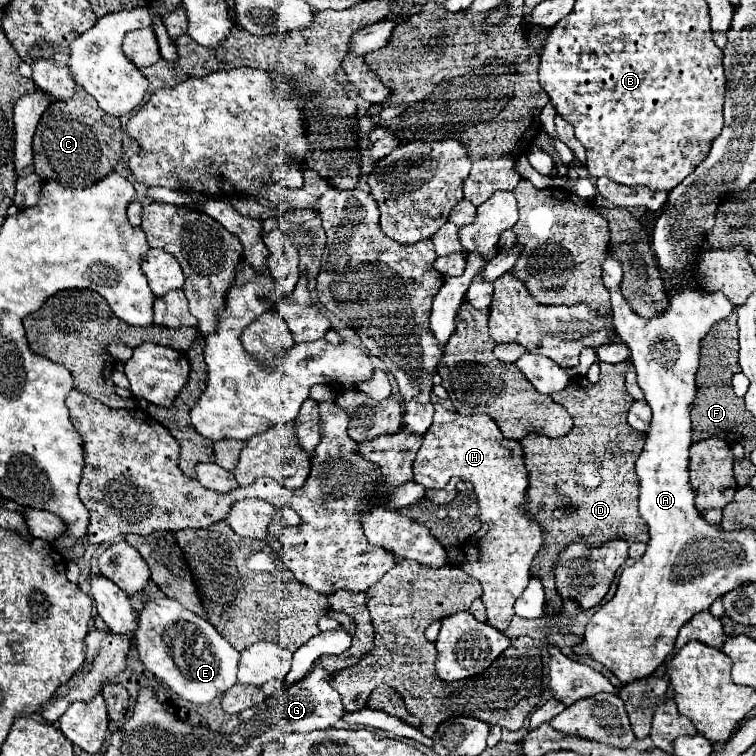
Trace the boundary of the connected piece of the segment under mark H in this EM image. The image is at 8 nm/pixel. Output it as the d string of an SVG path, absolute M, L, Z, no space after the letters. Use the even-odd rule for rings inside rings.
M437 402L433 424L423 436L423 444L413 462L413 480L425 488L445 488L451 476L473 484L481 520L479 532L461 546L465 554L457 566L481 582L487 622L503 632L513 616L517 596L529 584L531 562L543 544L543 528L525 510L529 472L525 468L523 448L517 440L505 438L491 416L463 416Z

